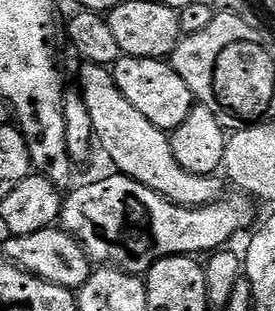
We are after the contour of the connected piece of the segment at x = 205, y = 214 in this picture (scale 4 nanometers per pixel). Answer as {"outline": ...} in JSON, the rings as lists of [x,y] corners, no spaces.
{"outline":[[[110,173],[110,178],[101,178],[98,182],[89,182],[78,190],[70,189],[61,203],[60,225],[69,234],[74,234],[81,242],[94,263],[105,268],[122,270],[128,274],[144,276],[148,274],[154,262],[176,254],[200,255],[200,250],[216,252],[230,245],[236,234],[241,234],[253,222],[254,199],[248,196],[226,197],[208,206],[180,206],[159,192],[151,192],[143,184],[131,180],[125,174]]]}

